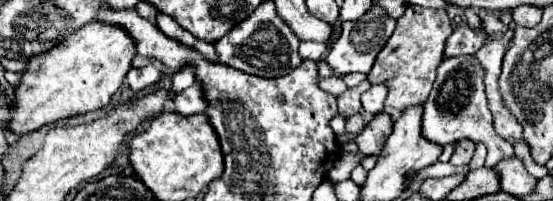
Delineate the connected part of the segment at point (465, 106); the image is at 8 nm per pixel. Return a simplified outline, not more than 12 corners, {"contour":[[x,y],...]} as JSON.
{"contour":[[474,54],[446,58],[424,104],[436,144],[484,142],[488,168],[514,148],[492,126]]}

